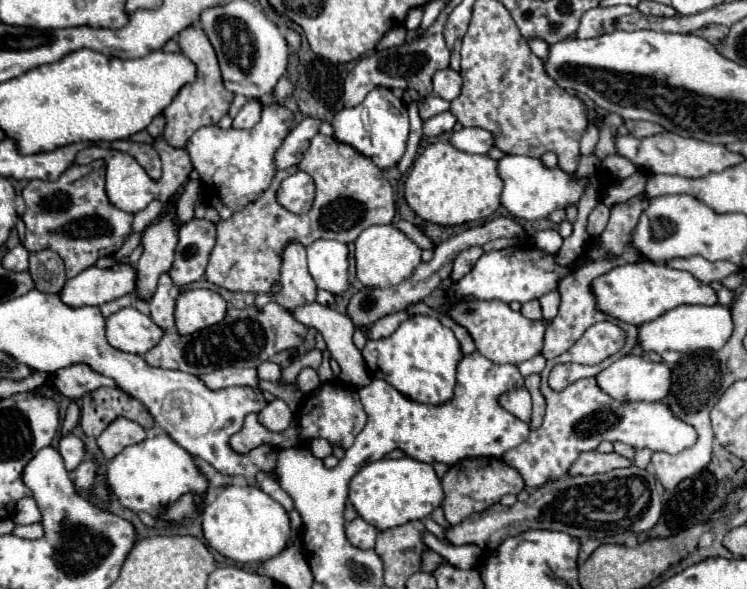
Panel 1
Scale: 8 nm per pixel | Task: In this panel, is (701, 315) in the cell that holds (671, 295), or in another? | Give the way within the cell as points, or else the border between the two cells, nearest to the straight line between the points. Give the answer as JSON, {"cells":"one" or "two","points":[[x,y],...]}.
{"cells":"two","points":[[644,324],[644,322],[655,320],[658,316],[662,316],[664,312],[668,312],[668,310],[672,310],[676,306],[713,306],[717,303]]}

